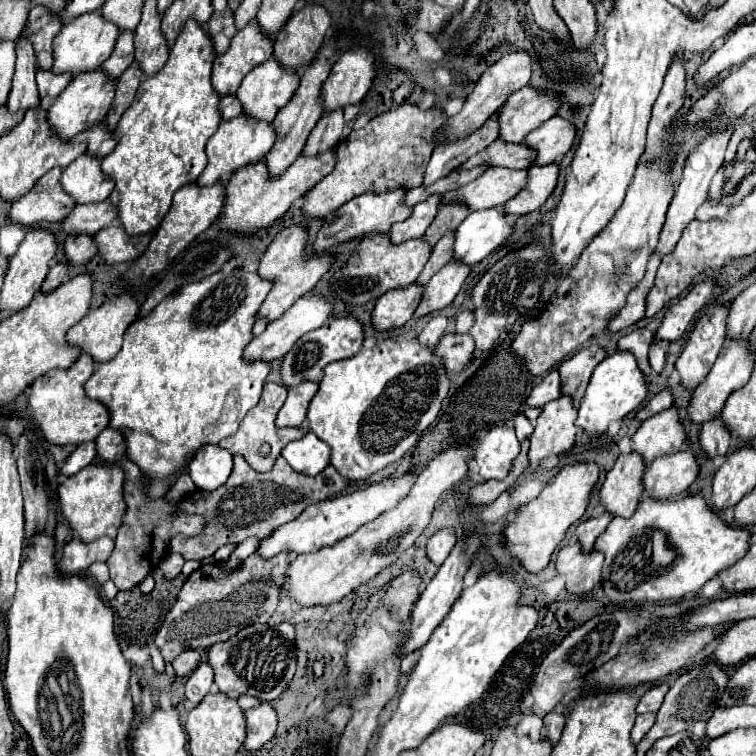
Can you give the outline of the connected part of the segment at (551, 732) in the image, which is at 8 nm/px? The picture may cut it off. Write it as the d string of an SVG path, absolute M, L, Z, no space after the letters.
M551 710L549 714L543 716L543 728L541 728L541 738L543 740L549 740L549 742L557 742L559 740L559 734L565 726L565 716L563 714L557 714L555 710Z

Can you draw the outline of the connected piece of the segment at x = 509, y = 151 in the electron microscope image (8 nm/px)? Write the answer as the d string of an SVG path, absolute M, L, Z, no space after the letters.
M497 138L487 150L475 154L473 158L469 158L461 168L473 168L479 164L491 164L491 166L503 166L503 168L531 168L533 160L537 158L535 150L531 150L529 146L525 146L525 142L519 144L511 144L511 142L503 142L501 138Z

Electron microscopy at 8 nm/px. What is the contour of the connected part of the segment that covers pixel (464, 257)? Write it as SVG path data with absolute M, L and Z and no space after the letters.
M489 208L471 212L457 228L455 260L477 264L499 248L513 232L503 208Z

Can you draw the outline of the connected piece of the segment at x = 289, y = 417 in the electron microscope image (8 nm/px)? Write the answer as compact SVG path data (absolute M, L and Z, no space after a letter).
M301 382L299 386L291 386L289 388L289 396L283 404L283 408L279 410L277 416L277 426L303 426L305 418L307 418L307 408L311 398L317 394L317 382Z

